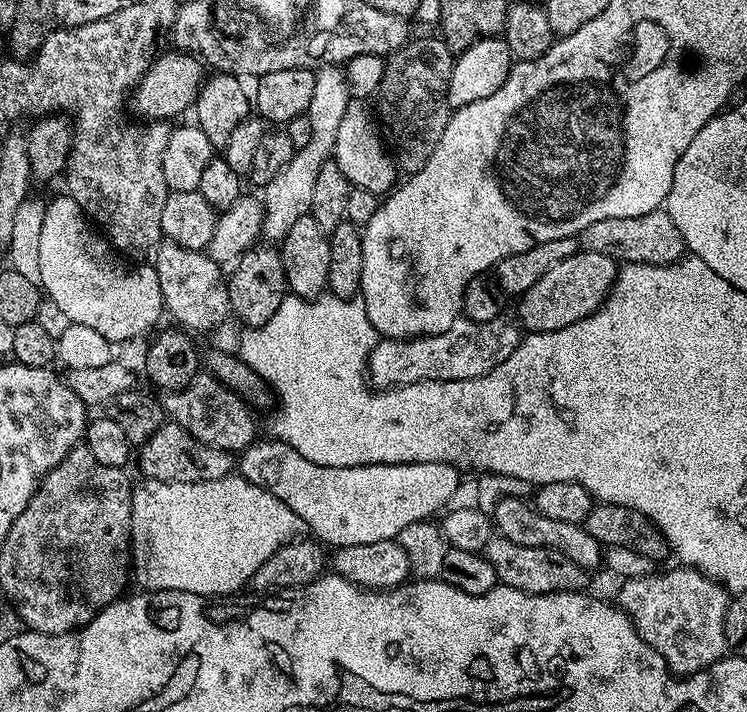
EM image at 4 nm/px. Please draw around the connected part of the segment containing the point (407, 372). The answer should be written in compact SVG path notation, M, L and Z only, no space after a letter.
M501 314L490 322L474 322L467 318L455 320L442 334L433 336L415 336L412 340L390 340L387 338L377 339L374 350L368 355L366 376L371 387L376 390L401 388L407 384L417 384L427 380L471 380L494 370L498 362L506 362L510 354L522 339L522 329L515 319L507 320L507 315Z

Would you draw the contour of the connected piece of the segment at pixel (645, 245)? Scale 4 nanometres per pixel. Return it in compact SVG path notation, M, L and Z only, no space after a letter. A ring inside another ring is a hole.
M666 210L642 214L638 218L602 218L602 222L586 226L582 248L585 252L606 254L614 261L629 264L674 264L686 252L682 234L678 234L678 226L674 226Z

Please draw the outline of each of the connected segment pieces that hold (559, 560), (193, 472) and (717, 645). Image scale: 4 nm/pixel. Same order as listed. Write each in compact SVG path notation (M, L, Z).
M494 534L490 542L486 542L482 555L494 566L496 579L503 587L522 590L526 594L583 592L589 587L589 569L578 566L578 562L570 562L566 554L553 548L518 546L518 542L510 542L506 537Z
M165 422L149 440L139 445L140 468L149 480L163 484L214 484L233 475L238 460L233 453L206 446L191 436L185 428Z
M675 567L669 572L656 570L648 576L625 579L620 584L618 607L632 621L636 633L663 654L673 673L683 678L724 659L729 651L724 619L730 593L697 568Z

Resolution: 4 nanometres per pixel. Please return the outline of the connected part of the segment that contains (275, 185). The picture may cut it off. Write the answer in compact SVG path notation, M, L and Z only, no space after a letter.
M324 66L316 72L314 82L314 98L310 98L310 106L306 115L310 118L310 142L296 149L296 153L286 162L282 174L274 174L269 184L263 185L262 203L264 206L264 227L262 236L268 242L283 241L284 235L298 222L298 218L309 215L314 198L314 181L318 179L318 170L333 159L334 142L338 138L338 122L342 122L342 114L346 114L350 97L348 83L343 71L336 66Z

